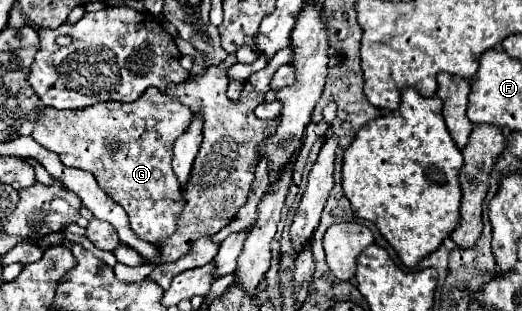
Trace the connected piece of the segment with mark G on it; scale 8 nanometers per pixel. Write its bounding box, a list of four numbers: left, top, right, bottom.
[32,87,192,243]

